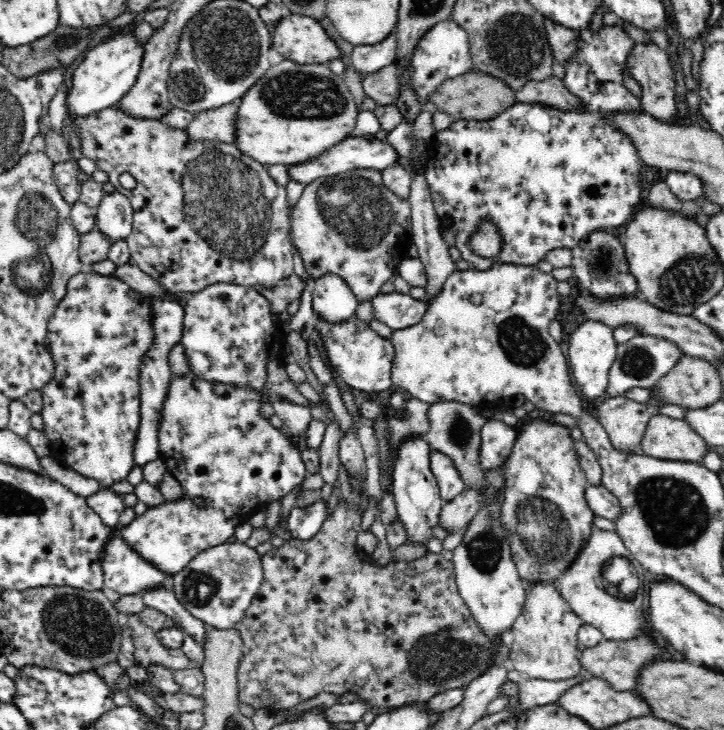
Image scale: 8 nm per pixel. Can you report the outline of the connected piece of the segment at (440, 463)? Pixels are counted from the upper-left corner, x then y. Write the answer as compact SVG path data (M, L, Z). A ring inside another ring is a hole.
M430 448L430 469L436 477L439 493L443 501L451 501L456 498L465 484L459 470L453 465L452 459L440 451Z

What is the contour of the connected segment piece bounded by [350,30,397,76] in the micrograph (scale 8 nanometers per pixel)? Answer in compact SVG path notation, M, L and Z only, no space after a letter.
M392 31L384 40L375 45L354 46L351 58L352 67L363 76L364 73L375 73L385 66L395 63L396 32Z

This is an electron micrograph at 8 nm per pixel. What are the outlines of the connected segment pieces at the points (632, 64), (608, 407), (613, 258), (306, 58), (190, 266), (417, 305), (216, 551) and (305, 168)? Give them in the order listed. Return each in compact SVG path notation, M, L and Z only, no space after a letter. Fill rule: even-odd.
M652 41L649 43L635 43L632 52L628 54L625 68L628 69L630 76L637 80L642 88L640 102L643 110L656 118L656 120L661 120L668 124L677 122L676 79L666 51L660 49Z
M622 394L600 401L597 414L614 448L638 453L648 421L659 412L654 405L636 402Z
M600 230L582 238L572 251L574 282L594 298L634 298L638 296L636 277L630 272L622 239Z
M286 12L271 31L271 47L282 54L284 58L293 60L296 64L328 64L334 58L341 58L340 49L320 25L318 20L306 14Z
M108 107L100 112L89 114L87 117L70 117L67 120L67 128L73 129L81 136L80 144L82 155L93 160L97 169L102 170L108 175L108 187L125 195L133 208L133 228L131 234L125 239L128 243L131 257L136 260L136 266L142 269L144 273L152 275L156 281L160 282L165 290L171 294L179 292L198 293L205 290L207 286L218 284L220 282L232 283L240 286L254 287L255 284L261 284L264 289L274 288L277 284L282 284L285 278L294 273L294 263L292 263L292 240L289 236L290 222L289 214L291 212L288 203L286 187L278 186L268 172L267 166L259 164L257 160L243 154L240 149L233 144L218 143L216 141L204 141L204 139L192 139L184 129L174 129L168 127L160 119L142 119L136 118L124 109L118 107ZM128 173L136 179L136 187L132 190L126 190L121 187L119 178L121 174Z
M381 293L372 301L376 320L384 322L392 330L404 330L422 320L428 304L425 301L414 300L409 294Z
M246 543L212 546L196 556L180 572L171 576L171 585L190 614L217 629L236 629L245 610L259 591L263 579L261 555Z
M362 136L348 137L338 144L334 144L332 148L328 148L324 154L320 154L320 157L313 162L307 164L292 165L288 167L288 176L292 177L295 181L302 183L303 185L310 185L310 182L314 182L317 178L334 176L336 174L346 173L352 170L359 169L372 169L382 171L390 166L398 164L399 155L396 153L396 149L388 143L388 141L380 140L373 136L371 139Z

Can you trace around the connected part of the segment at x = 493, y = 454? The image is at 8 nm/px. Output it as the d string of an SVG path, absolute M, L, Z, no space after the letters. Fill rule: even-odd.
M498 416L489 420L481 431L480 465L482 469L500 468L505 463L508 455L517 440L518 431L514 426L509 426Z

